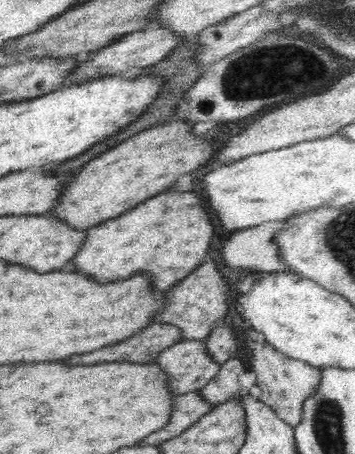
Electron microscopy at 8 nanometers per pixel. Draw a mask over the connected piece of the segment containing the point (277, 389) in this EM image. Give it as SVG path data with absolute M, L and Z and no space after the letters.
M248 335L245 345L249 353L247 363L249 363L250 370L255 371L256 385L260 389L258 399L268 405L287 425L293 428L299 425L303 421L303 401L309 399L321 383L319 368L301 360L289 359L271 344L253 341Z

